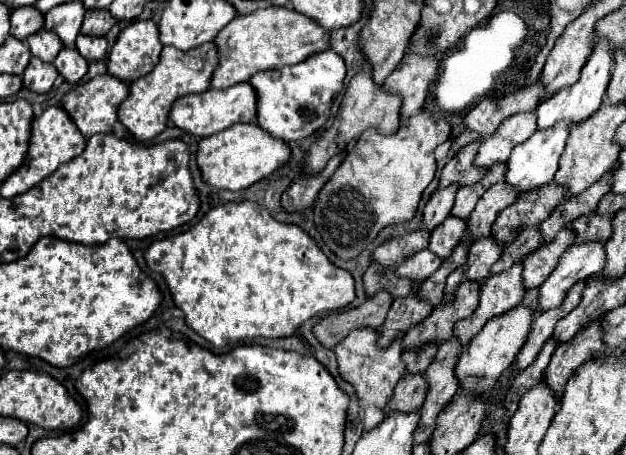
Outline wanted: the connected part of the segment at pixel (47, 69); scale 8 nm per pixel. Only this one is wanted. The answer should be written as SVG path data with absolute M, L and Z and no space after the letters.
M31 57L29 67L23 73L23 87L35 91L35 93L47 93L53 87L53 81L57 79L57 69L53 63L45 63L37 57Z

